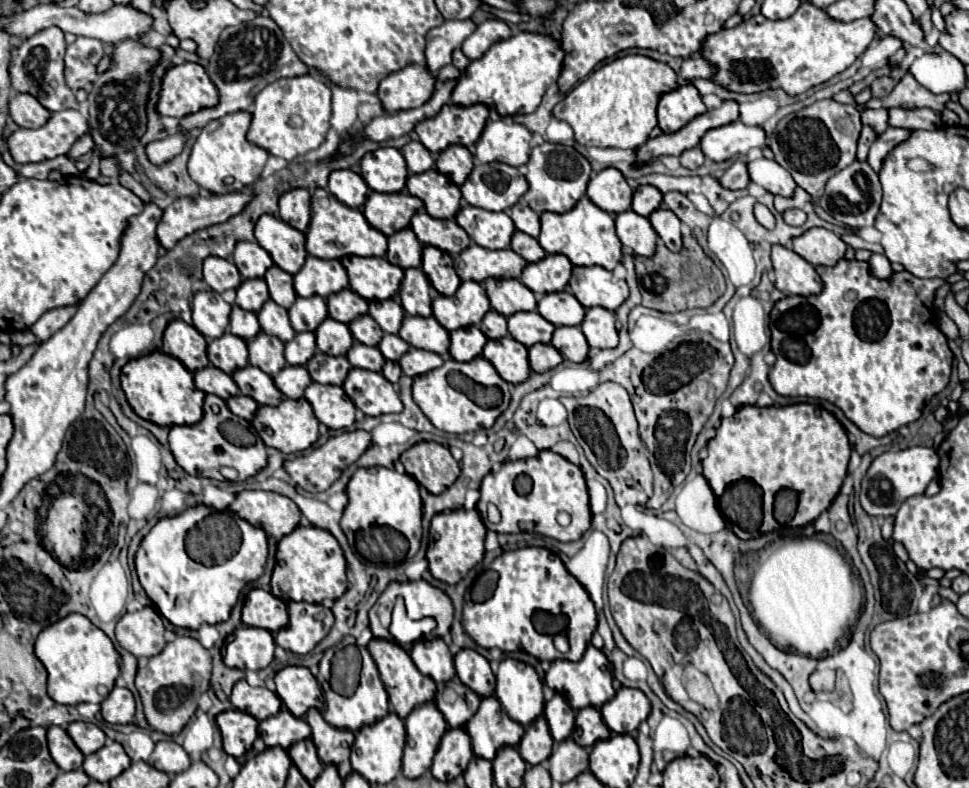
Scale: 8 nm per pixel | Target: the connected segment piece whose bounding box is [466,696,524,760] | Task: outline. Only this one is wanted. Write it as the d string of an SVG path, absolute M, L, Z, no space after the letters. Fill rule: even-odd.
M494 696L482 698L478 712L476 712L476 714L468 720L468 724L466 724L466 732L468 732L470 740L472 740L472 750L474 750L474 754L480 756L480 758L486 758L486 760L494 760L496 752L498 752L500 748L504 748L504 746L512 746L512 748L518 746L520 740L522 740L522 736L524 736L524 728L522 728L518 722L510 720L510 718L504 714L500 702L498 702Z

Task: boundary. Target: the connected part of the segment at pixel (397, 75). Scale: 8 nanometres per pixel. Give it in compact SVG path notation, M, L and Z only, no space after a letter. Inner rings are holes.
M410 64L400 72L392 72L380 82L378 98L382 102L384 112L400 112L422 106L434 92L434 76L426 70L426 66Z

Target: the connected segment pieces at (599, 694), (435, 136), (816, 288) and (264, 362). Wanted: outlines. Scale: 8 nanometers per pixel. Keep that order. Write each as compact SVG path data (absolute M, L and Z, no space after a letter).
M592 644L586 648L584 656L580 662L568 662L568 660L554 660L550 664L550 670L546 672L546 684L562 694L572 710L580 710L586 706L592 708L602 708L612 696L616 694L612 688L612 672L610 672L610 662L602 654L602 650L596 650Z
M484 104L474 106L444 106L436 116L422 120L416 126L420 142L432 152L440 154L452 144L474 148L488 120Z
M772 246L774 284L786 296L812 296L822 292L822 280L814 266L784 246Z
M260 332L252 342L248 342L248 352L248 362L264 370L268 376L276 376L282 368L288 366L284 360L284 342L280 342L276 336Z

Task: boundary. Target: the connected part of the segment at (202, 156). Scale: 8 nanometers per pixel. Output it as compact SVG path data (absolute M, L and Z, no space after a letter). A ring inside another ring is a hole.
M234 112L220 120L208 122L198 132L198 138L192 146L192 154L188 160L188 174L200 188L212 194L230 194L230 192L238 192L252 186L260 178L268 152L246 140L248 126L250 126L250 114ZM226 178L232 178L232 184L224 182Z

